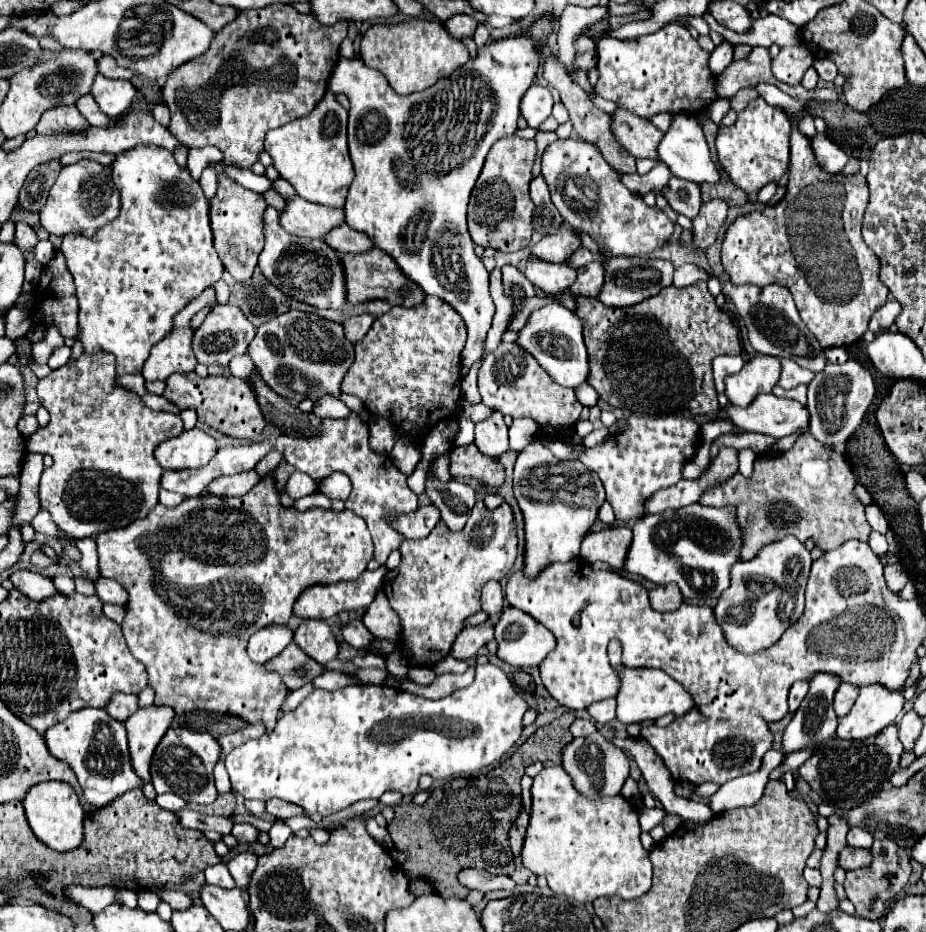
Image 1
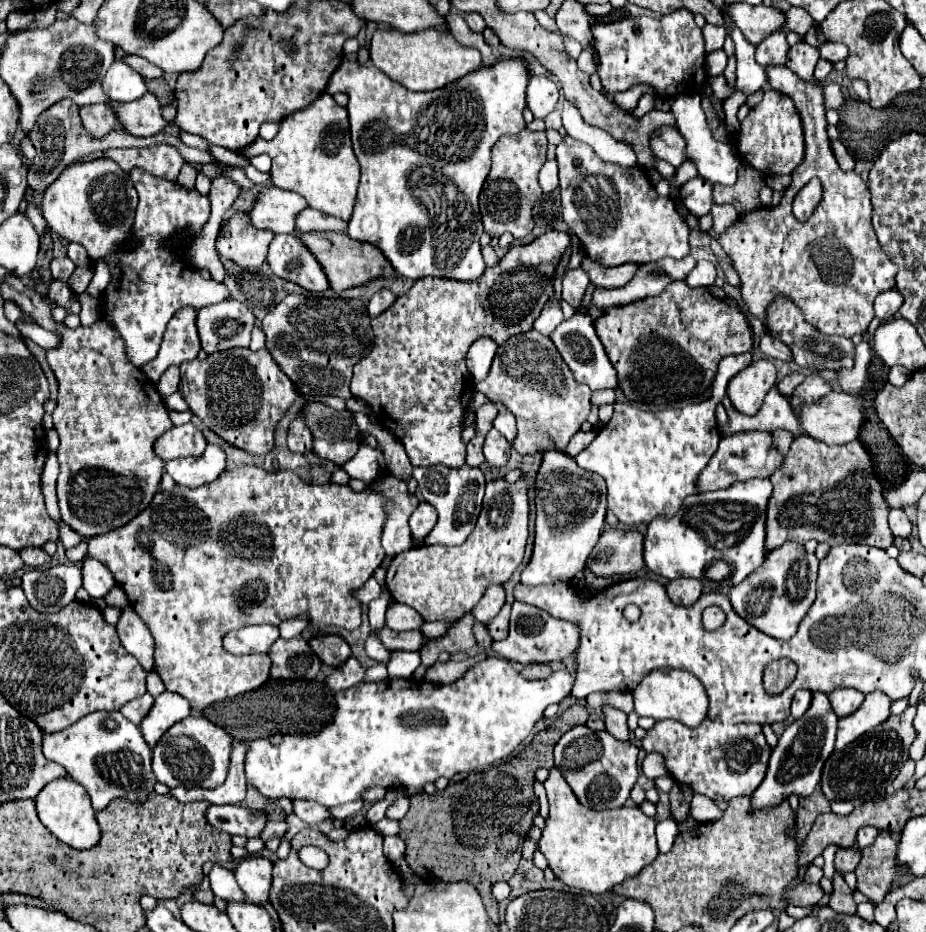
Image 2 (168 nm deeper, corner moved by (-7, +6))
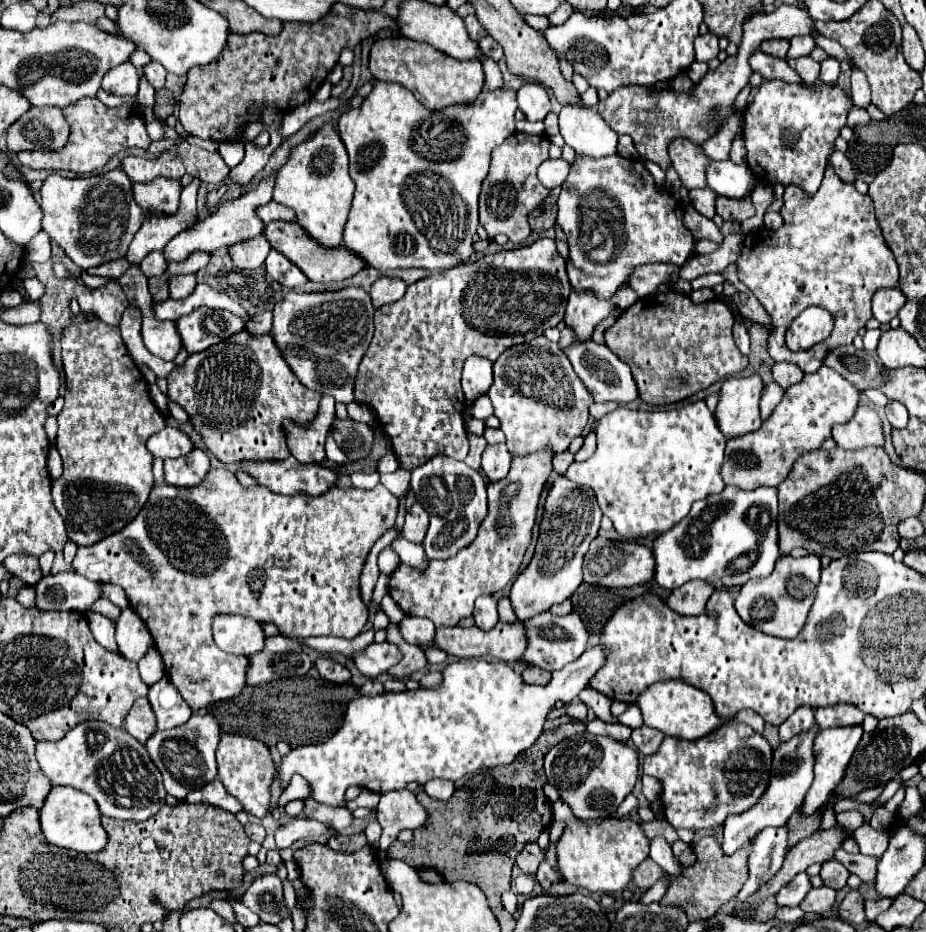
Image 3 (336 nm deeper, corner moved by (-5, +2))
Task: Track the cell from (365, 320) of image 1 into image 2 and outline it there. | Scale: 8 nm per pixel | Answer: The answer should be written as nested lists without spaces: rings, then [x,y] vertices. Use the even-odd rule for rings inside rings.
[[[380,290],[380,292],[376,292],[372,298],[370,298],[370,302],[368,302],[368,316],[370,318],[376,318],[378,314],[382,314],[392,302],[396,300],[396,296],[390,292],[390,290]]]

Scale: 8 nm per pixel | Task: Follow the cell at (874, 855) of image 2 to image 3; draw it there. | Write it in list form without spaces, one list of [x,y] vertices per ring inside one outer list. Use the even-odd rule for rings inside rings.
[[[838,848],[838,852],[834,854],[834,860],[838,860],[840,864],[844,864],[848,868],[848,872],[860,876],[864,882],[874,882],[876,876],[876,858],[870,856],[862,856],[862,854],[848,854],[842,848]]]

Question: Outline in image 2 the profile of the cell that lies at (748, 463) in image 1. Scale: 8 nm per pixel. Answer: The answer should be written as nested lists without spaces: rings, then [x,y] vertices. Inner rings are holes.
[[[752,478],[744,482],[736,482],[724,490],[714,490],[714,492],[702,492],[702,494],[692,494],[688,500],[682,504],[682,512],[678,512],[672,518],[660,516],[660,520],[652,520],[648,524],[646,536],[644,536],[644,562],[646,568],[652,570],[654,574],[660,574],[668,580],[686,576],[686,578],[696,578],[702,582],[704,592],[722,592],[728,590],[730,586],[736,586],[742,582],[748,574],[752,574],[762,562],[764,562],[764,524],[766,524],[766,502],[772,494],[772,484],[768,478]],[[724,560],[730,564],[732,574],[724,582],[714,582],[706,576],[708,568],[716,562]]]

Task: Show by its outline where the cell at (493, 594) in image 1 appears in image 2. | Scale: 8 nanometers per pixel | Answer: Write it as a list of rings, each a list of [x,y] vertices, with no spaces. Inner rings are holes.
[[[490,586],[484,592],[482,600],[476,604],[476,608],[472,610],[472,614],[474,614],[474,618],[478,622],[484,624],[484,622],[492,620],[500,612],[500,608],[504,604],[506,604],[506,592],[504,592],[504,588],[502,586]]]

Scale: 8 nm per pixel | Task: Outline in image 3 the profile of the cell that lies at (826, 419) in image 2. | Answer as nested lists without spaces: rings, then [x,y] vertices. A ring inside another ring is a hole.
[[[860,406],[856,416],[840,426],[834,426],[832,436],[836,444],[844,450],[858,450],[866,446],[884,446],[884,432],[882,420],[878,418],[876,410],[868,406]]]

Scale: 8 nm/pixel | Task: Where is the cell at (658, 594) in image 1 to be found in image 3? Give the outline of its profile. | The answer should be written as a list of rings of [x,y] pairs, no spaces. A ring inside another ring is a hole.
[[[690,580],[688,584],[676,588],[670,598],[668,598],[668,606],[682,614],[682,616],[698,616],[704,612],[704,606],[708,602],[708,598],[712,596],[714,588],[704,582],[704,580]]]

